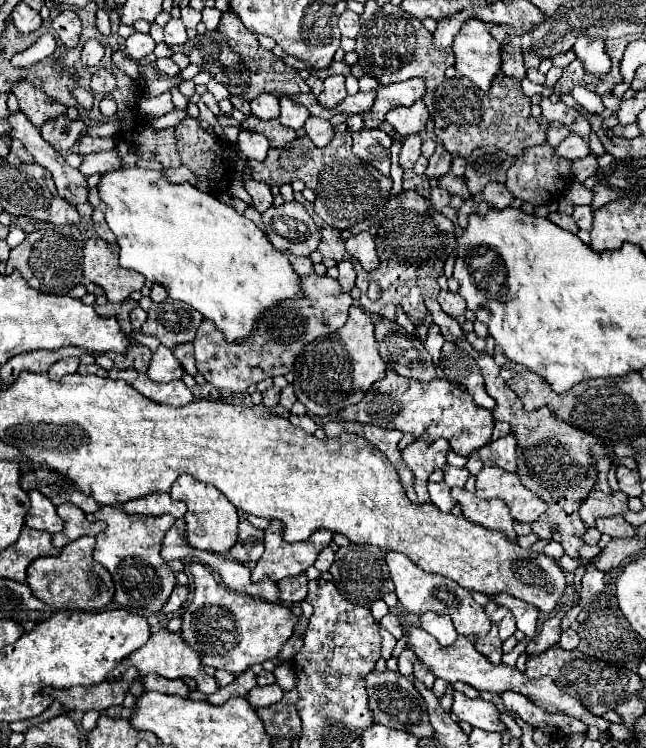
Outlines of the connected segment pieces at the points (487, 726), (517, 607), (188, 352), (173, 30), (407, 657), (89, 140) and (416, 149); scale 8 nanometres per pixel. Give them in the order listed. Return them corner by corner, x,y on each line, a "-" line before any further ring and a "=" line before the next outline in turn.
454,692
454,704
452,712
458,716
458,720
468,722
474,728
482,728
488,732
504,732
506,726
500,720
500,712
492,702
486,702
482,698
470,700
462,692
=
498,594
492,598
496,604
500,606
506,606
512,610
512,614
516,616
516,624
518,624
518,630
524,632
528,638
534,638
536,636
536,624
538,624
538,608
536,606
530,606
528,602
522,602
510,594
=
190,342
188,344
180,344
180,346
174,346
172,348
172,354
180,360
184,372
188,372
192,376
198,372
196,370
196,362
194,362
194,346
=
172,18
166,26
164,26
164,42
168,46
176,46
176,44
186,44
188,36
186,36
186,28
182,24
180,18
=
402,650
400,658
398,658
398,672
404,674
404,676
412,676
412,664
416,662
414,658
414,652
412,650
=
82,136
80,138
80,154
92,154
92,152
104,152
104,150
114,150
114,138
92,138
92,136
=
412,134
412,136
406,136
404,144
402,144
402,152
400,152
400,158
398,158
398,164
402,170
410,170
414,168
418,156
420,156
420,146
422,146
422,138

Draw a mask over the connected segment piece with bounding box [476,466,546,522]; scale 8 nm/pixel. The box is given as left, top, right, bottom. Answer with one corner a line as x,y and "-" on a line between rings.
496,466
482,468
476,478
476,496
482,500
504,500
516,522
534,522
546,510
546,504
522,486
518,474
498,470

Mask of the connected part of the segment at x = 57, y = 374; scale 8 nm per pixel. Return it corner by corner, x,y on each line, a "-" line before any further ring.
62,358
62,362
54,364
54,366
48,370
48,376
50,376
52,380
60,380
60,378
66,376
66,374
74,374
74,372
78,370
78,366
80,366
80,360
78,360
78,358

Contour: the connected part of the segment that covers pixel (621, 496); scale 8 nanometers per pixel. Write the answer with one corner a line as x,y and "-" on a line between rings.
592,490
590,496
580,506
580,516
586,526
594,526
594,520
600,516
616,516
628,512
628,496
624,492
614,492
606,496
600,490

